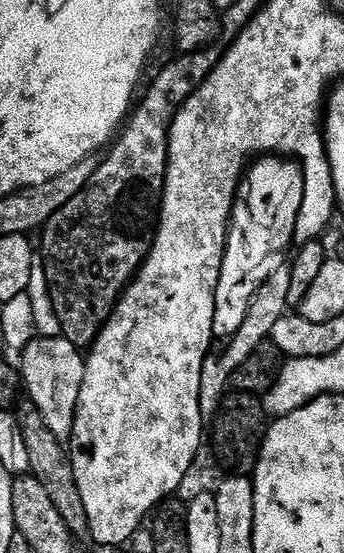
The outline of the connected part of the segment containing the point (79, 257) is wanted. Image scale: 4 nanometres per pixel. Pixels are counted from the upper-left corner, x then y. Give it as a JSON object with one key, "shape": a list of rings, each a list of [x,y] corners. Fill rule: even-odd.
{"shape":[[[204,47],[198,53],[199,64],[195,64],[195,68],[183,68],[183,54],[179,54],[171,60],[171,64],[165,65],[152,78],[151,85],[149,80],[146,85],[147,93],[145,88],[125,127],[110,145],[106,153],[107,161],[96,167],[95,173],[83,189],[73,198],[69,198],[69,202],[65,202],[65,206],[61,206],[61,210],[57,210],[57,214],[53,214],[53,218],[49,218],[41,229],[43,252],[47,255],[41,260],[41,272],[43,268],[44,276],[42,279],[45,281],[47,293],[51,296],[55,317],[59,319],[60,333],[66,336],[69,342],[80,346],[94,344],[95,337],[103,329],[111,309],[115,307],[115,301],[135,279],[136,272],[151,251],[153,229],[157,224],[157,209],[161,203],[167,168],[167,137],[171,130],[171,119],[219,63],[220,49],[213,47]]]}

